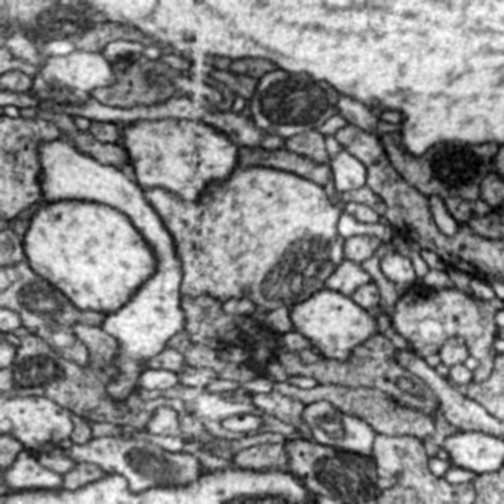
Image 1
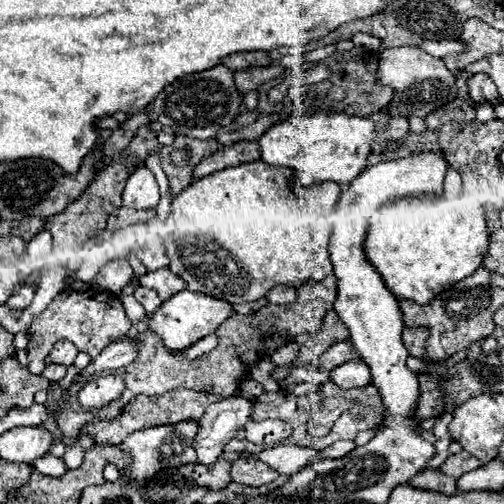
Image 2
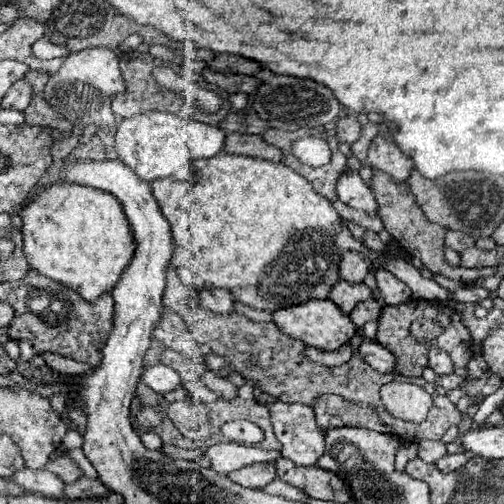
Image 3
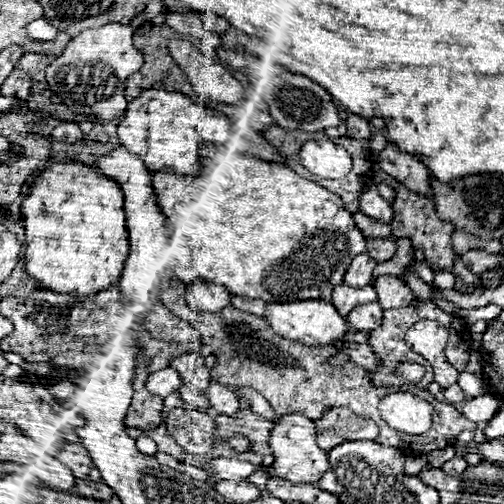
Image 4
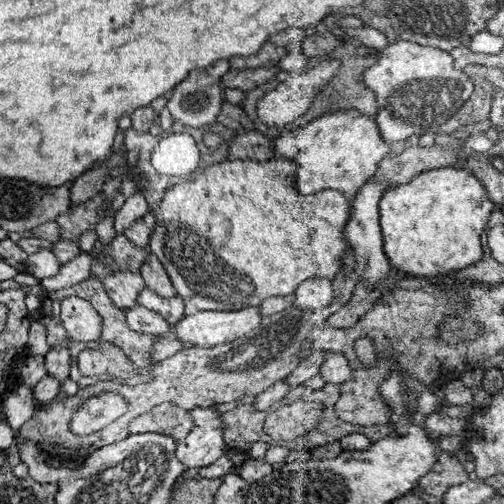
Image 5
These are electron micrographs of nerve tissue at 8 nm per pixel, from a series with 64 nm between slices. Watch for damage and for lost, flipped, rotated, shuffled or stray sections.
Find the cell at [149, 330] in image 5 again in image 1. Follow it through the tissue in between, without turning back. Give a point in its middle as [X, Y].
[365, 297]

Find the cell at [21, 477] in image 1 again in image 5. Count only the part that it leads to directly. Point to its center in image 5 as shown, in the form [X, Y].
[469, 495]

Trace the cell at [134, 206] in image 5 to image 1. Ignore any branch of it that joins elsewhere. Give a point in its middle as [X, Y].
[348, 175]

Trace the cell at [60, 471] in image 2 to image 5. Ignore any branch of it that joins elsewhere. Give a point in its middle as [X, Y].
[122, 490]

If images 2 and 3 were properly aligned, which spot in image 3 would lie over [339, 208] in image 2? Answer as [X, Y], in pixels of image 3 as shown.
[152, 200]

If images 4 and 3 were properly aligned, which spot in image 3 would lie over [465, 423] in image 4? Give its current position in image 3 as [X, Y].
[457, 417]

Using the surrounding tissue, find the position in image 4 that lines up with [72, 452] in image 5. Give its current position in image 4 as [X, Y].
[425, 449]

